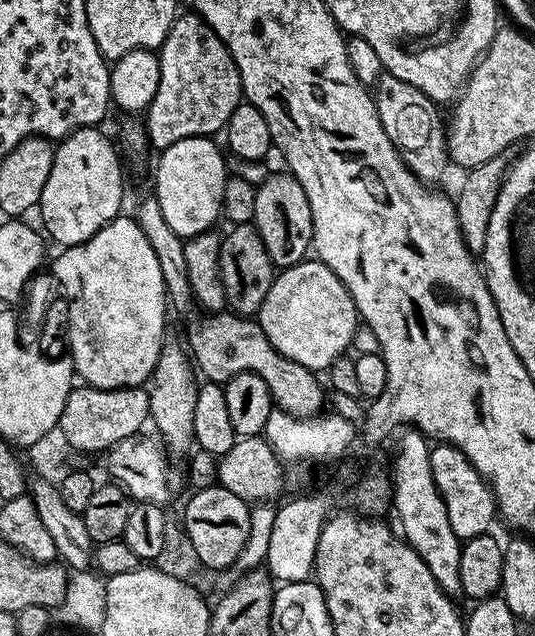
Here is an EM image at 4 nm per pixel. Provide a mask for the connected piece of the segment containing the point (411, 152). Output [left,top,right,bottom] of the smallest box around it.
[373,74,449,185]

